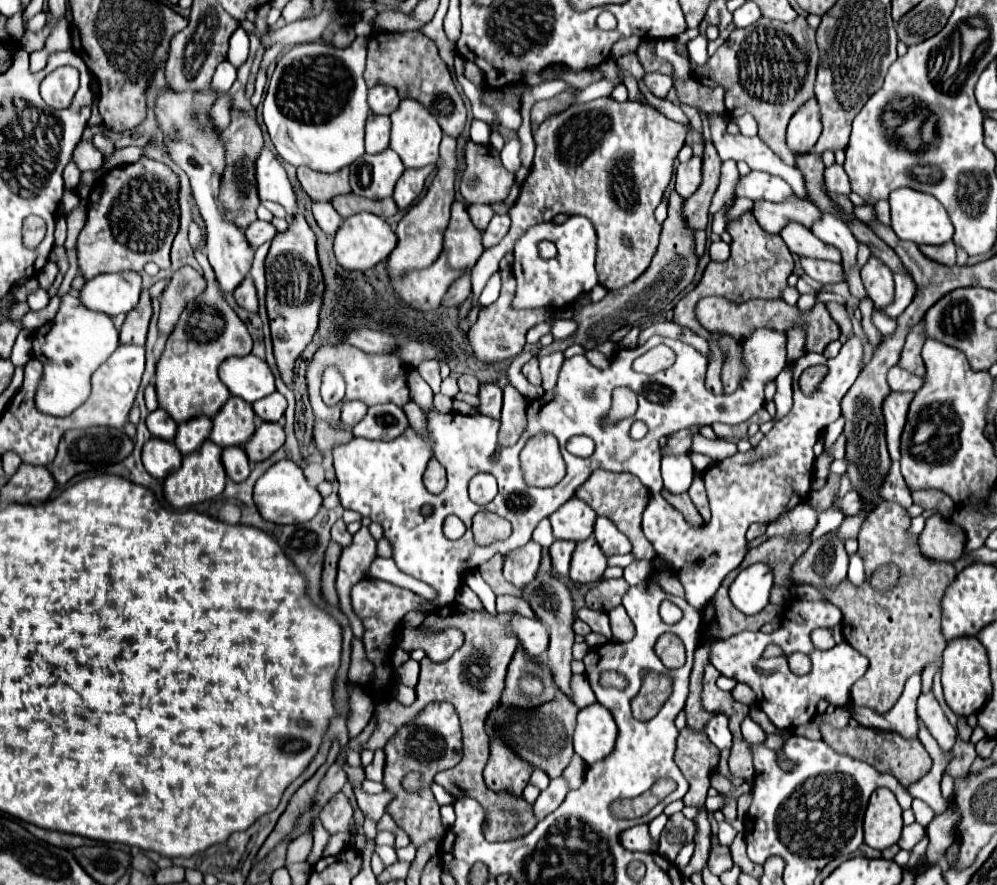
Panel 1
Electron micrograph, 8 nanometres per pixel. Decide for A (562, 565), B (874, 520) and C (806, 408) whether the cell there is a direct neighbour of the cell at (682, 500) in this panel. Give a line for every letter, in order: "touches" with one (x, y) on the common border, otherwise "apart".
A: apart
B: apart
C: touches (679, 512)

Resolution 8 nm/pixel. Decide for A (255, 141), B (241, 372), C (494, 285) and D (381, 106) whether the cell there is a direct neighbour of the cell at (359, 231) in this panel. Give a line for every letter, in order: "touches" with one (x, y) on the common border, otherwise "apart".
A: apart
B: apart
C: apart
D: apart

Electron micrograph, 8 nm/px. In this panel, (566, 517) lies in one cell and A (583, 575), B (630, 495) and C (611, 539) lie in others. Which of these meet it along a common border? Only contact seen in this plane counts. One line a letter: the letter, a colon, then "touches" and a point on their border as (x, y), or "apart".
A: touches (584, 539)
B: touches (587, 503)
C: touches (594, 525)

